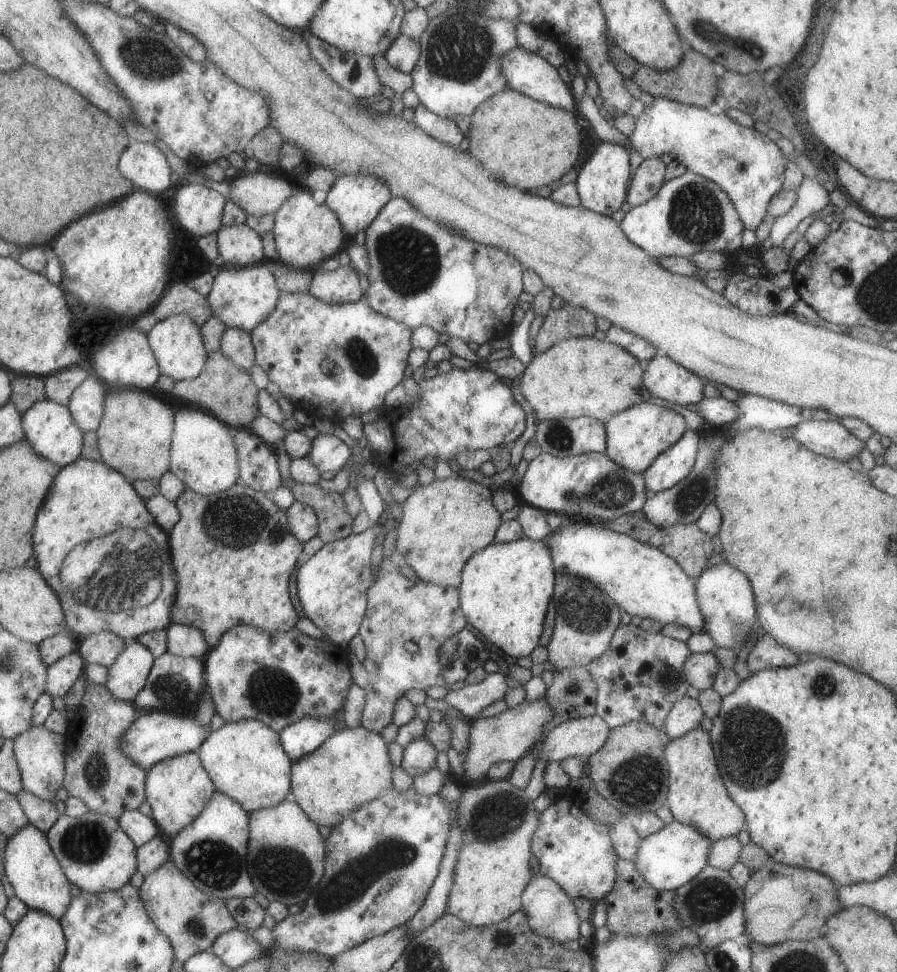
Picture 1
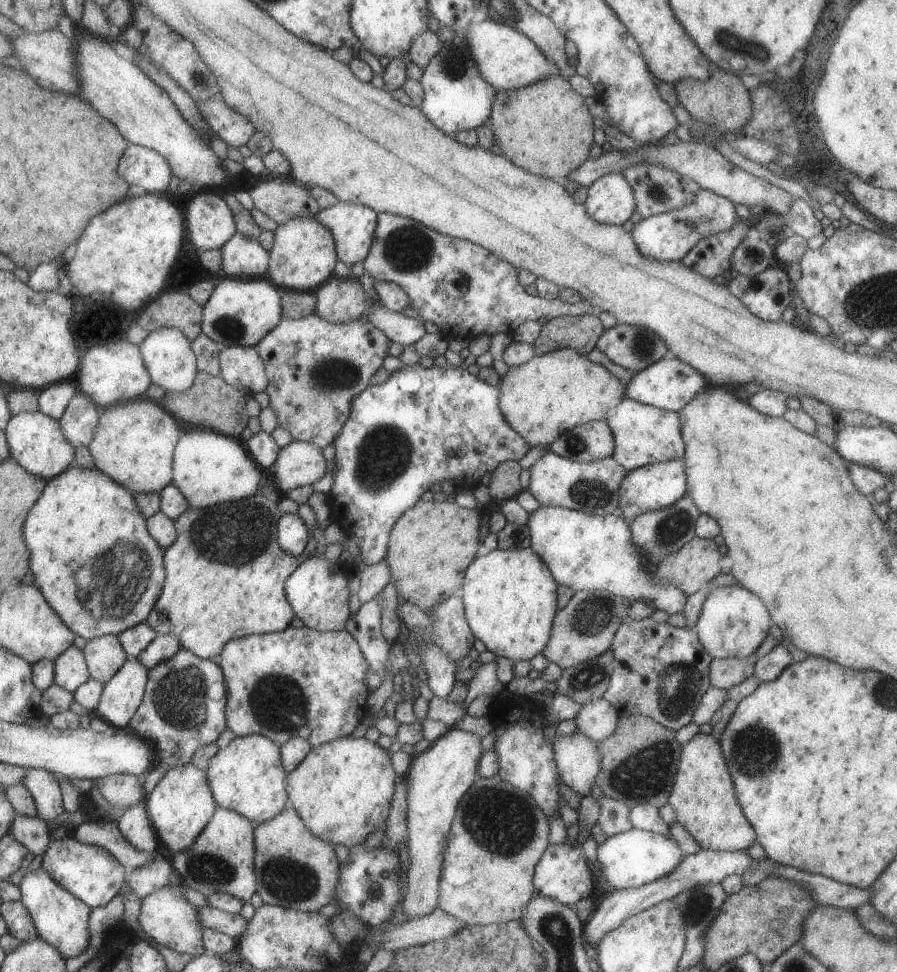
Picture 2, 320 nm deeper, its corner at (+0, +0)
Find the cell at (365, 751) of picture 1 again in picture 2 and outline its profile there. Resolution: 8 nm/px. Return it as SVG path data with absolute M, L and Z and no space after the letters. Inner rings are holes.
M349 736L311 747L307 756L291 772L286 773L285 790L295 812L313 836L332 845L343 844L349 849L361 845L373 831L384 828L396 780L397 774L387 749L364 737Z

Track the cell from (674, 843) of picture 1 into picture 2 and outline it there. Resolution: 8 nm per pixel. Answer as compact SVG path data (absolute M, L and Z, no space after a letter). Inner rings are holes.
M635 828L608 836L595 847L595 858L599 864L599 875L596 879L607 882L608 891L635 888L654 881L670 873L681 862L683 856L682 850L670 835L666 838L662 834Z

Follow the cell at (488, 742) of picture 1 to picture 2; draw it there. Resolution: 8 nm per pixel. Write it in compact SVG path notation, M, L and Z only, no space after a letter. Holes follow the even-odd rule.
M450 726L449 730L433 741L423 752L412 757L406 780L406 844L410 860L406 870L406 893L402 902L409 919L427 916L438 906L438 884L442 858L447 846L451 821L459 799L477 778L477 761L483 752L479 736Z

